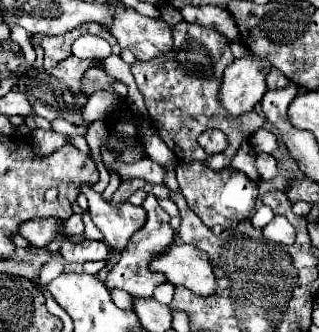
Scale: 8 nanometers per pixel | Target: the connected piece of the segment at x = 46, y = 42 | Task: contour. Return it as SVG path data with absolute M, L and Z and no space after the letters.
M87 22L83 26L77 26L75 30L69 30L67 34L59 34L55 38L51 36L31 36L31 42L33 46L35 44L41 44L43 50L45 50L45 68L53 68L55 62L71 56L71 44L83 36L83 34L101 34L105 40L107 40L111 46L117 44L117 40L109 33L109 31L101 26L100 24L95 24L95 22Z

